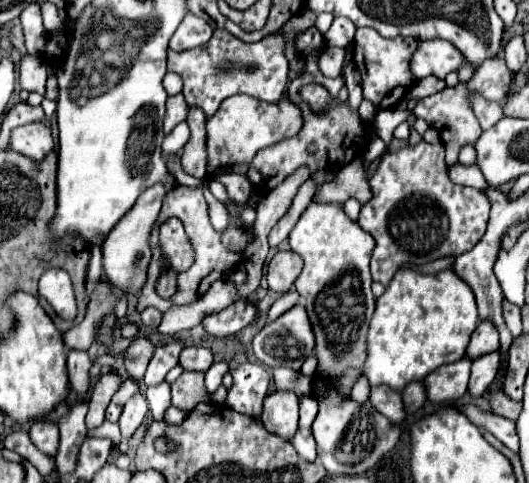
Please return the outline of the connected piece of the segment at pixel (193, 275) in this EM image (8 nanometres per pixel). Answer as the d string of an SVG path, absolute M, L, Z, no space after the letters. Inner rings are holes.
M177 185L175 189L171 189L167 193L167 197L163 199L163 207L161 207L161 213L159 213L159 221L155 223L153 233L151 233L151 245L157 245L159 225L163 221L167 221L169 217L177 217L185 225L185 231L187 231L187 235L189 235L189 239L193 243L193 249L195 249L197 259L195 259L195 265L189 271L177 273L177 287L179 287L179 291L171 299L163 299L155 291L155 285L157 285L157 247L153 247L153 259L151 259L151 265L149 265L149 271L147 271L147 283L145 283L145 287L143 287L141 295L139 295L139 305L153 305L161 313L167 313L171 307L191 305L191 303L199 301L217 279L221 279L229 269L235 269L243 261L247 245L251 245L251 241L255 241L255 233L251 231L251 225L247 225L247 223L241 221L241 211L243 211L241 205L227 203L227 211L229 211L227 229L225 231L217 231L211 225L209 205L207 205L207 201L203 199L203 195L201 195L201 191L197 187Z

